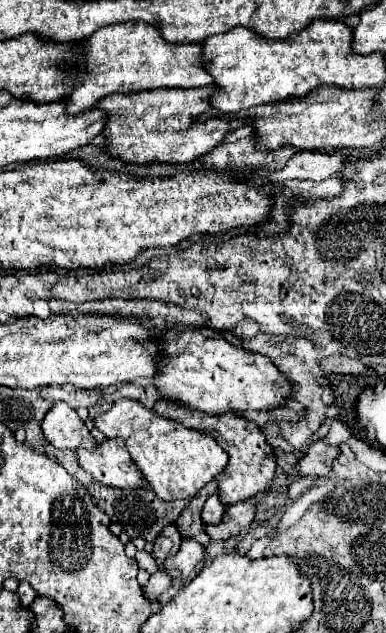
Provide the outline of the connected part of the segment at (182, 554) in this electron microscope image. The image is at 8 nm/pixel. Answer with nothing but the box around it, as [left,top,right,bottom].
[164,538,204,582]

